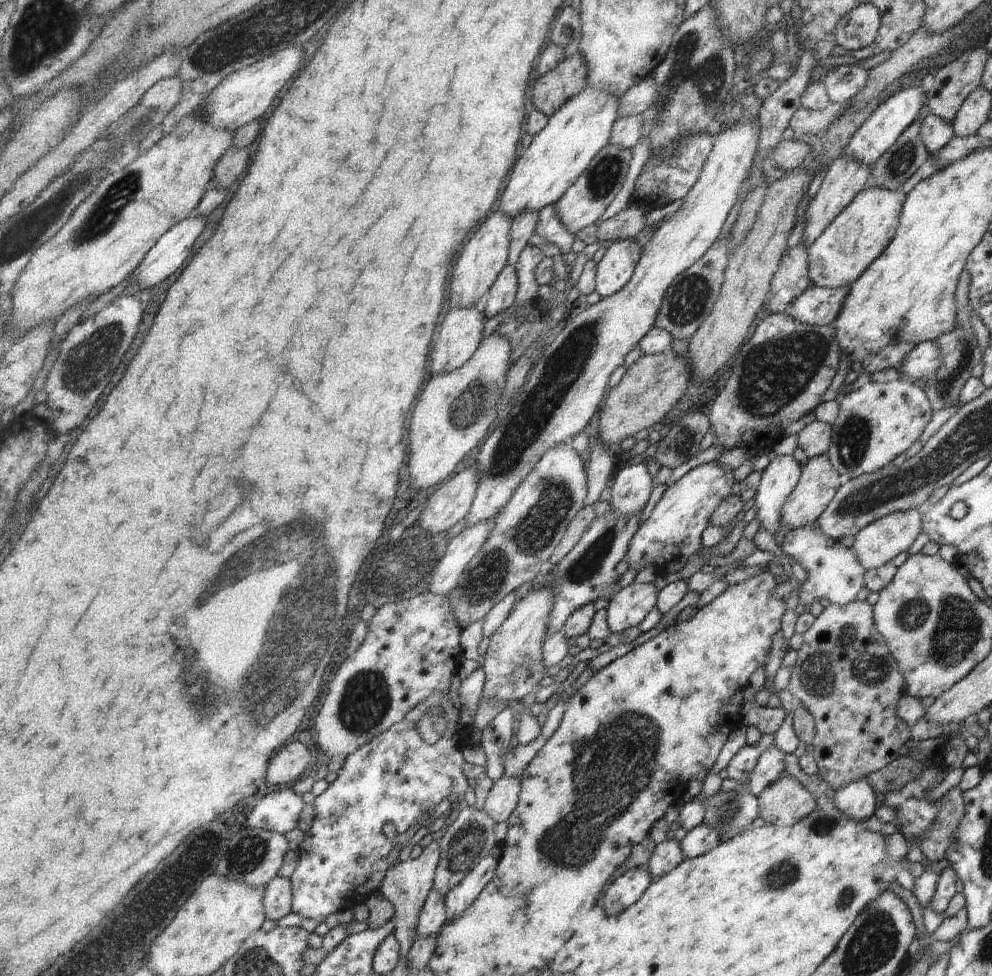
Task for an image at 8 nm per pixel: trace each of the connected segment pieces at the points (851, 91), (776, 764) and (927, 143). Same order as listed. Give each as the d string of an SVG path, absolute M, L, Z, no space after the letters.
M857 65L835 66L821 78L830 103L847 103L866 84L867 74Z
M770 745L756 761L750 778L746 783L750 794L757 797L771 782L777 781L784 771L784 754L775 745Z
M930 112L920 121L918 138L927 154L935 154L953 137L952 126Z

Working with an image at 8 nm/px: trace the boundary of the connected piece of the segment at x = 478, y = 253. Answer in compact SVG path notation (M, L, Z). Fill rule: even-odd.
M501 210L495 211L493 215L486 218L485 223L479 226L475 236L472 236L471 240L465 244L453 268L453 280L450 286L451 309L475 307L477 302L492 290L497 278L500 278L504 269L509 266L513 222L513 217L509 217Z

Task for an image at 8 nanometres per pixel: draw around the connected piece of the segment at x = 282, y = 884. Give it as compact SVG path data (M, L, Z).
M280 876L266 887L264 908L268 920L277 922L293 912L292 890L292 880Z

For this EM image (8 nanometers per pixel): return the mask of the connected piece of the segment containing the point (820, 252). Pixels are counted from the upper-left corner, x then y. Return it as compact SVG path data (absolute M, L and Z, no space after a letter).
M874 187L861 190L823 233L807 245L808 278L811 284L825 289L851 285L893 239L900 211L901 203L895 192Z

